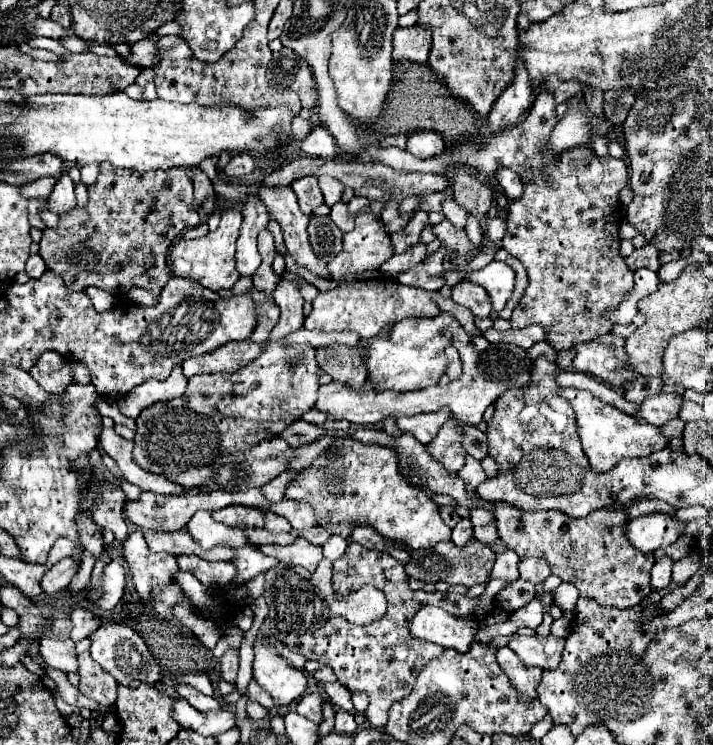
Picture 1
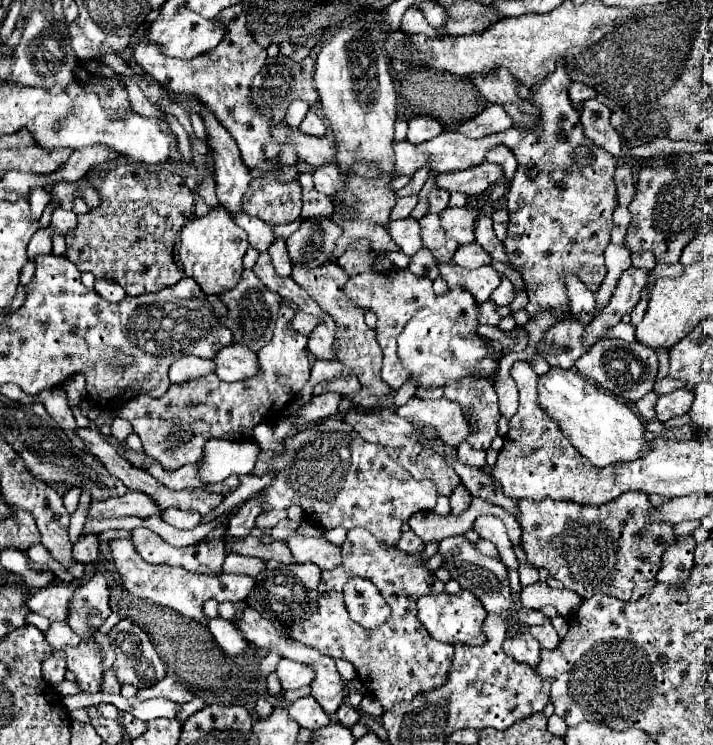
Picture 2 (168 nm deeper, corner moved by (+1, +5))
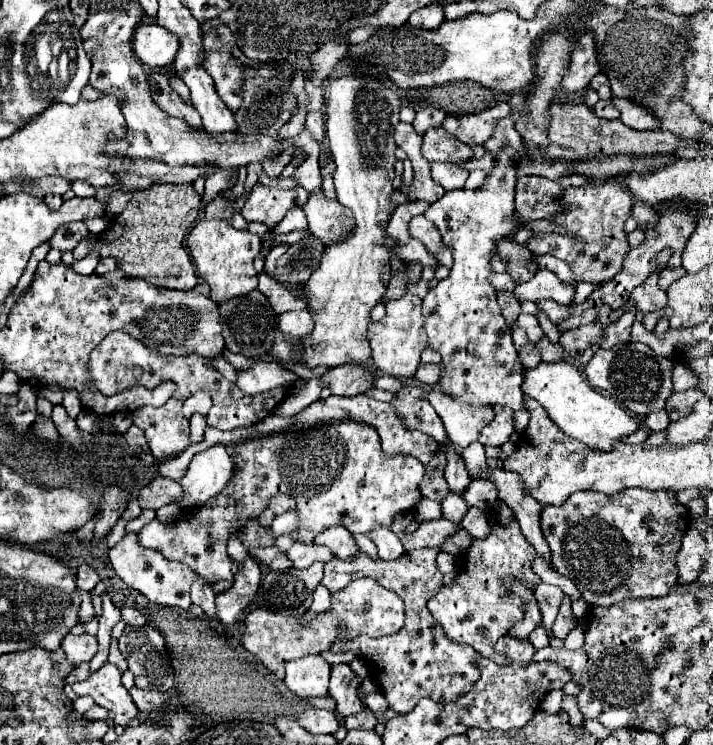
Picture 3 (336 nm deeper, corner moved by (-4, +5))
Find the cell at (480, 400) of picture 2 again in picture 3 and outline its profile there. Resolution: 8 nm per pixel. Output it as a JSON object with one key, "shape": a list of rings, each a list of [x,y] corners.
{"shape":[[[494,406],[494,414],[496,414],[494,426],[486,426],[480,434],[480,444],[484,446],[502,446],[514,432],[514,418],[512,418],[514,412],[510,408]]]}

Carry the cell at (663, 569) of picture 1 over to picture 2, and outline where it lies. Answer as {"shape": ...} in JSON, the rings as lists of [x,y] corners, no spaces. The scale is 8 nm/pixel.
{"shape":[[[687,536],[671,544],[667,552],[661,556],[661,568],[657,572],[657,582],[665,582],[673,586],[687,582],[689,572],[693,568],[693,550],[695,550],[693,536]]]}

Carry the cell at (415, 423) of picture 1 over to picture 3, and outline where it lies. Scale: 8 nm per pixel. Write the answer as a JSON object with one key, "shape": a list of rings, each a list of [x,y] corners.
{"shape":[[[438,390],[426,392],[424,398],[442,418],[450,440],[460,448],[466,448],[476,442],[480,438],[480,430],[494,418],[492,406],[462,404],[460,400],[454,400],[452,396],[446,396]]]}

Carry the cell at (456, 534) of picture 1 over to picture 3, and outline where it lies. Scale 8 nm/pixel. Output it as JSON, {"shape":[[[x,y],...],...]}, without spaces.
{"shape":[[[444,448],[444,452],[448,458],[448,464],[446,464],[448,486],[450,486],[450,490],[462,494],[470,484],[470,476],[466,472],[464,460],[462,460],[462,456],[458,456],[458,452],[454,452],[454,448]]]}

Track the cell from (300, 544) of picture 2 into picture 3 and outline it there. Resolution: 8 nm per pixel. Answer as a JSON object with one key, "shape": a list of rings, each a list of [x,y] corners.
{"shape":[[[334,526],[334,528],[328,528],[326,532],[320,532],[314,544],[328,546],[342,560],[354,560],[354,556],[358,556],[360,552],[354,536],[342,526]]]}

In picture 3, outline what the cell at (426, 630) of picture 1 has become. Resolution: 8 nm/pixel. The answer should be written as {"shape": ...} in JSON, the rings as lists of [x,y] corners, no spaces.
{"shape":[[[512,518],[508,526],[494,524],[490,536],[482,540],[474,538],[464,554],[466,556],[460,572],[456,574],[452,584],[442,586],[440,592],[428,602],[428,610],[454,642],[470,644],[474,650],[494,660],[496,664],[508,664],[510,660],[498,654],[494,650],[494,644],[498,638],[508,634],[514,622],[522,620],[522,600],[512,594],[510,580],[520,580],[530,590],[540,584],[540,578],[532,570],[536,552],[522,536],[518,522]]]}

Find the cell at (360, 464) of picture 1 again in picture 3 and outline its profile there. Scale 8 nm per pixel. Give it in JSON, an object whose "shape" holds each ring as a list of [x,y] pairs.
{"shape":[[[342,420],[258,436],[230,444],[228,448],[234,456],[234,478],[230,478],[222,494],[198,510],[182,512],[178,522],[164,524],[152,520],[138,532],[142,546],[158,550],[168,560],[188,564],[210,584],[230,580],[234,572],[238,572],[238,564],[234,564],[226,552],[230,536],[236,534],[246,520],[258,518],[268,506],[270,496],[280,492],[292,496],[298,504],[300,524],[290,532],[292,540],[311,544],[322,530],[346,526],[352,534],[368,536],[378,546],[382,560],[396,560],[405,553],[390,524],[396,514],[412,510],[422,498],[418,484],[424,476],[424,466],[414,456],[386,456],[374,426]]]}

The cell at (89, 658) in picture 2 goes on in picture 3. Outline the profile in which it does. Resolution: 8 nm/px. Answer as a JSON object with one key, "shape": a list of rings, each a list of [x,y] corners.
{"shape":[[[104,664],[98,672],[92,672],[88,680],[76,682],[72,688],[78,696],[90,696],[96,704],[112,710],[116,714],[116,726],[126,728],[126,724],[138,716],[128,690],[120,682],[120,670],[114,664]]]}

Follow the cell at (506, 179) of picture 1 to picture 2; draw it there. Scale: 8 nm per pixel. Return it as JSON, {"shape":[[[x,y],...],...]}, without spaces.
{"shape":[[[505,146],[493,148],[493,150],[487,152],[485,158],[487,158],[489,162],[493,162],[493,164],[499,164],[501,170],[503,170],[503,176],[505,176],[507,180],[511,180],[511,178],[515,176],[517,160],[515,160],[515,156],[513,156],[513,152],[511,152],[509,148],[505,148]]]}

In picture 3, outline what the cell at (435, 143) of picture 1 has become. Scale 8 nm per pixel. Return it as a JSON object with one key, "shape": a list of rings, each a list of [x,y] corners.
{"shape":[[[428,106],[428,108],[418,110],[418,114],[416,114],[412,126],[414,126],[414,130],[416,130],[418,134],[424,134],[428,128],[432,128],[432,126],[440,126],[442,120],[444,120],[444,116],[446,116],[446,112]]]}

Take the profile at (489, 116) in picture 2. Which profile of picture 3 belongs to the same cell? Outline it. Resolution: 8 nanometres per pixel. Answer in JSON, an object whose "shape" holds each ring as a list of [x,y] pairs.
{"shape":[[[500,102],[488,110],[476,114],[464,114],[458,118],[460,126],[454,136],[464,144],[484,144],[494,132],[494,122],[508,116],[510,110],[512,108],[508,102]]]}

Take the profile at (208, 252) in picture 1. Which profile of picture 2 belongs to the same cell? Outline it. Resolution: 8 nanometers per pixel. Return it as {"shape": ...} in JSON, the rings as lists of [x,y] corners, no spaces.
{"shape":[[[217,206],[207,216],[195,218],[189,224],[185,224],[179,236],[177,258],[185,276],[193,278],[203,292],[223,294],[239,282],[243,273],[243,256],[248,248],[245,230],[233,222],[231,214],[223,206]]]}

